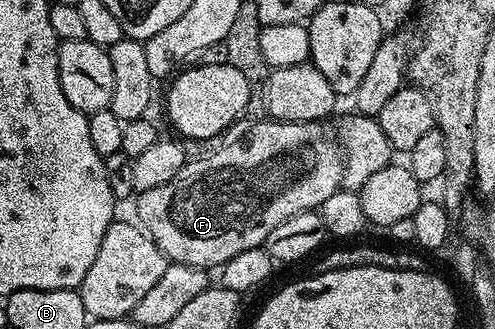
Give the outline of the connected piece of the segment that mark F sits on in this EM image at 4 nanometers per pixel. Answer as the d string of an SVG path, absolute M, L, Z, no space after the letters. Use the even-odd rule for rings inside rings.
M270 118L264 119L264 121L264 124L253 125L240 140L231 140L228 144L221 145L216 152L209 153L208 156L199 156L196 160L195 157L188 159L187 164L181 166L181 170L177 170L177 174L173 174L173 178L169 178L169 182L165 182L165 186L153 186L153 190L138 193L137 199L134 201L135 208L139 211L138 223L143 231L150 236L153 243L163 251L163 255L170 263L184 264L204 270L218 269L225 262L229 262L229 258L241 254L241 250L253 250L266 245L269 234L273 234L273 230L277 230L277 226L281 226L281 222L293 218L293 214L318 209L319 205L325 202L325 198L329 198L329 194L333 194L342 185L343 149L337 143L336 133L332 129L330 132L326 128L328 126L326 123L290 124L287 120L272 120Z

